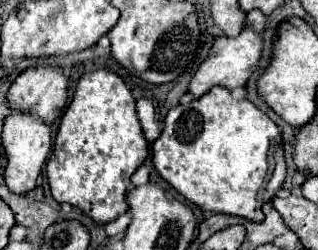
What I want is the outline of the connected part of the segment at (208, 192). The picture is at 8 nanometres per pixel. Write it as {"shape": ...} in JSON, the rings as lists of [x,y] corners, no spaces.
{"shape":[[[216,86],[198,100],[170,108],[164,124],[166,126],[160,138],[152,144],[152,164],[168,184],[172,184],[184,198],[188,198],[192,204],[200,206],[202,210],[242,216],[252,222],[264,220],[262,206],[270,202],[274,194],[280,190],[280,186],[284,184],[286,162],[284,162],[284,156],[280,154],[276,156],[278,166],[270,168],[268,152],[272,146],[272,140],[282,138],[282,130],[260,108],[256,108],[246,98],[236,100],[228,88]]]}

